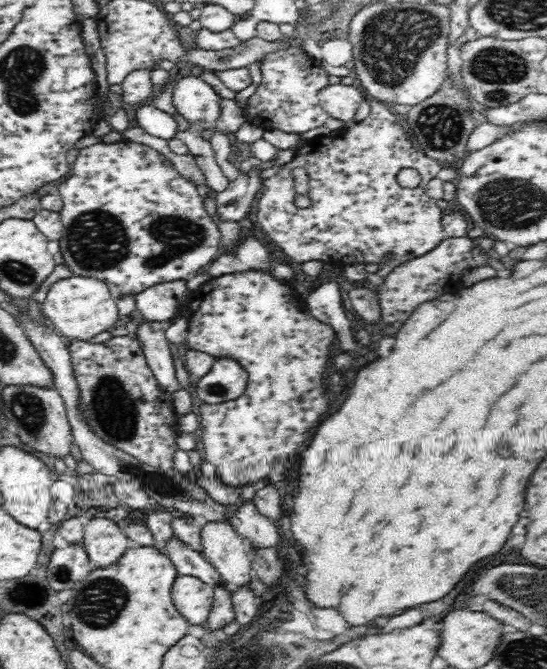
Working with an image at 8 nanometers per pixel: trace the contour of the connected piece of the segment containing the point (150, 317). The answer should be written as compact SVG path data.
M188 279L155 284L136 296L136 308L146 321L162 322L173 318L173 312L179 304L185 290L188 289Z

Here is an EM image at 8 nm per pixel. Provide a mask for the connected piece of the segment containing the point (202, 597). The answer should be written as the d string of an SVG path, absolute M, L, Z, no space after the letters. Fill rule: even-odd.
M176 576L171 597L175 608L190 625L202 625L211 614L213 586L196 576Z

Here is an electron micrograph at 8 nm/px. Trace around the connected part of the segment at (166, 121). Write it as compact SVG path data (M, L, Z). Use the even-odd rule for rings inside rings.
M149 104L136 108L136 118L139 127L152 138L158 137L168 141L175 138L179 132L178 123L174 121L171 114Z

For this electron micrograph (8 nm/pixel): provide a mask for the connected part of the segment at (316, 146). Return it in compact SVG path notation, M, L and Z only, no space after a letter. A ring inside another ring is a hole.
M369 99L370 104L370 114L366 119L363 119L359 123L354 123L354 126L350 126L350 128L345 128L343 133L340 133L336 136L318 136L318 138L314 138L312 140L307 140L301 147L296 149L296 154L294 158L281 166L279 170L276 170L275 174L265 180L262 180L260 187L262 188L262 194L260 196L260 200L258 200L258 221L262 225L262 228L265 232L282 248L282 250L290 257L294 262L304 263L310 262L310 260L321 260L325 263L332 262L345 262L351 263L353 261L361 261L364 263L380 263L380 268L384 268L384 270L388 270L390 272L395 266L410 260L411 258L422 256L431 250L434 250L445 239L445 233L443 232L443 228L441 225L442 217L444 214L444 209L438 206L437 200L429 198L426 195L426 186L428 186L428 182L432 180L432 178L436 178L436 174L442 168L442 164L437 160L426 156L422 151L418 151L418 149L414 150L415 146L410 144L410 138L406 138L406 134L402 132L401 124L398 124L396 120L392 120L394 116L392 116L392 112L388 110L388 105L384 103L380 103L375 99ZM296 166L303 166L306 168L309 174L309 187L308 193L312 198L313 204L310 208L296 208L296 194L300 189L294 186L292 182L292 177L290 176L290 171L292 168L296 168ZM401 168L414 168L418 170L421 176L420 186L416 188L404 188L400 187L396 180L396 175Z

